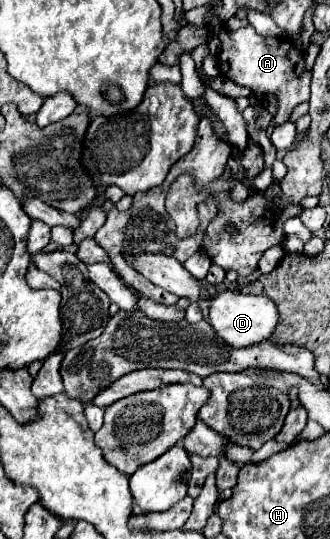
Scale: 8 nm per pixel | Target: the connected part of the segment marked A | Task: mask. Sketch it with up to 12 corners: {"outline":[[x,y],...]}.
{"outline":[[222,28],[221,75],[276,94],[276,124],[308,102],[310,72],[290,40]]}

